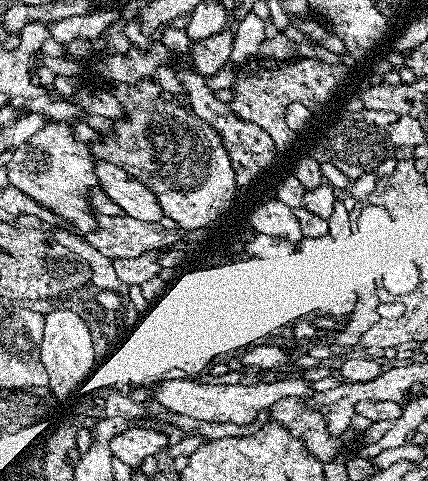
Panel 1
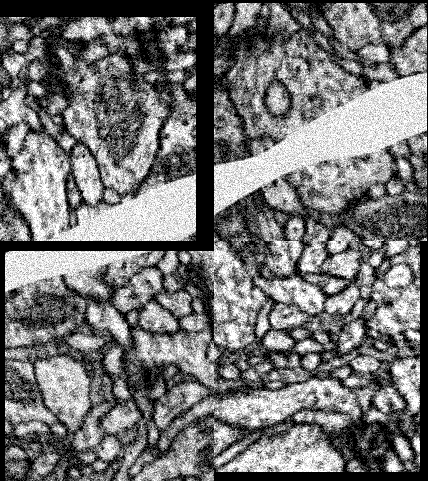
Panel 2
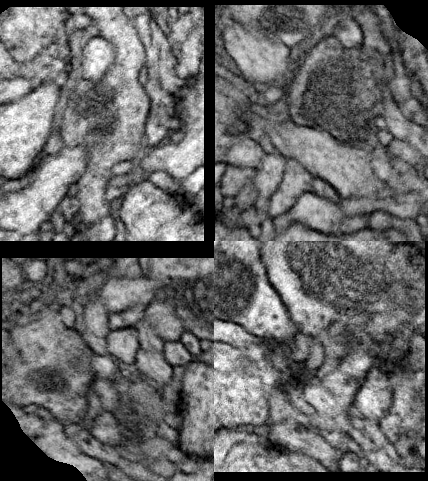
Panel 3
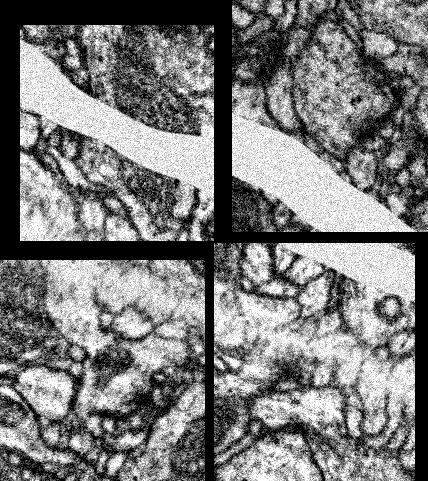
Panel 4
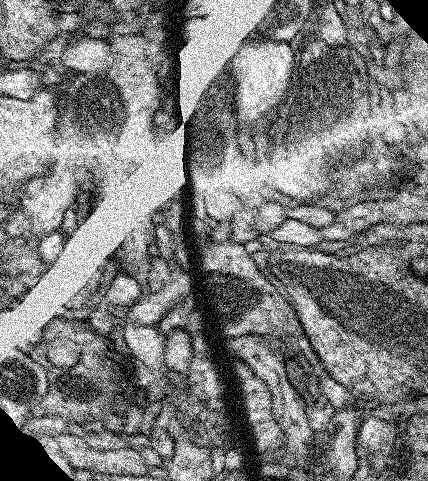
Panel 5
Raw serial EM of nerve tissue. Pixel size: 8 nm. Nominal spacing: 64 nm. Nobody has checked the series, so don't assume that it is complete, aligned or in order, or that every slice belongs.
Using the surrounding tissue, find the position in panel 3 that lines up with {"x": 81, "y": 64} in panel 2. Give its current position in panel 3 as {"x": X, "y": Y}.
{"x": 396, "y": 278}

